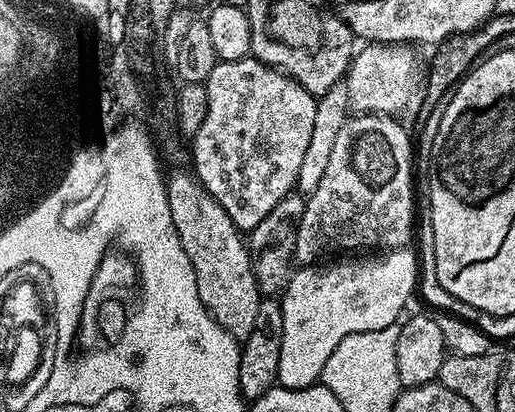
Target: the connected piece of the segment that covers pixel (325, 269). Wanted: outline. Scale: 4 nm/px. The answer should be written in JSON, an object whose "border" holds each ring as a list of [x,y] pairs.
{"border":[[[390,249],[365,257],[342,257],[321,265],[299,266],[280,295],[284,341],[280,344],[277,386],[288,389],[315,386],[322,378],[324,365],[328,365],[328,357],[332,357],[344,337],[384,329],[399,322],[410,294],[413,291],[415,294],[418,287],[419,274],[417,254],[410,249]]]}

